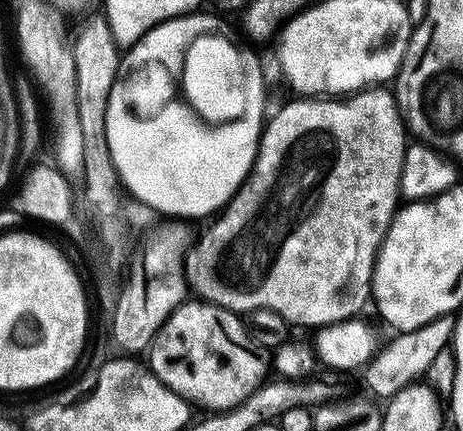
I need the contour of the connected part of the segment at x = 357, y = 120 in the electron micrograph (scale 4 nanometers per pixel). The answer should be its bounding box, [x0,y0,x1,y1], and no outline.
[184,87,408,327]

